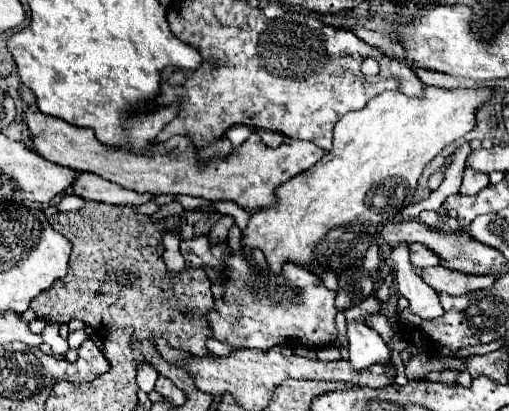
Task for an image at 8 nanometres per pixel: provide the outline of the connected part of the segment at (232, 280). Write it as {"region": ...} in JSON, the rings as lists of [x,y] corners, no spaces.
{"region":[[[199,236],[195,240],[181,242],[181,254],[185,258],[185,266],[203,266],[209,264],[213,268],[227,268],[227,278],[223,284],[225,296],[215,300],[215,310],[209,314],[209,322],[213,337],[229,346],[257,348],[269,350],[271,346],[307,346],[307,348],[325,348],[335,344],[337,328],[335,328],[335,296],[337,292],[327,290],[321,280],[297,268],[295,264],[287,264],[281,276],[273,276],[265,272],[265,260],[259,250],[253,252],[253,258],[245,258],[241,252],[229,252],[227,244],[209,246],[207,236]]]}

